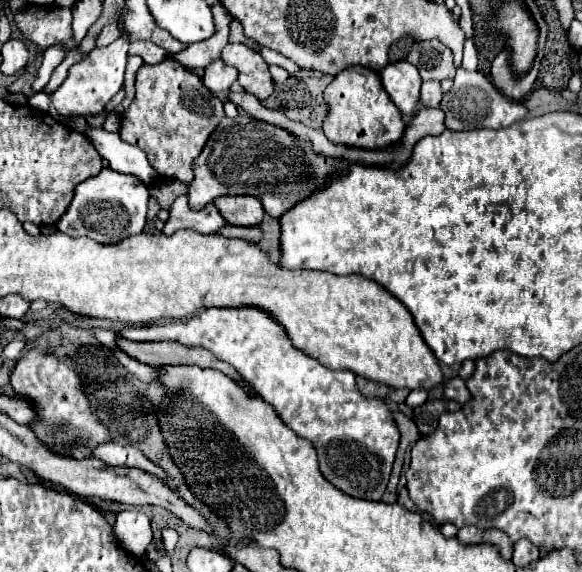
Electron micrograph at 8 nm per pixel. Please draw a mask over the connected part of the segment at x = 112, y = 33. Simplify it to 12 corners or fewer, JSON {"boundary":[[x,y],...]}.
{"boundary":[[108,25],[96,39],[96,47],[110,45],[120,37],[118,27]]}

